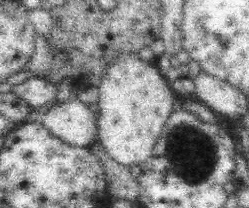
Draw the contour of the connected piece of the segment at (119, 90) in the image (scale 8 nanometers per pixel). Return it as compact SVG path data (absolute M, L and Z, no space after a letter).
M134 53L116 57L106 68L97 88L100 106L97 113L97 142L118 165L127 169L144 165L148 158L154 157L154 147L170 115L177 109L180 96L153 60L140 61Z

